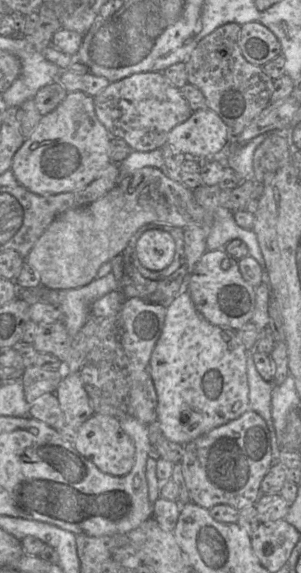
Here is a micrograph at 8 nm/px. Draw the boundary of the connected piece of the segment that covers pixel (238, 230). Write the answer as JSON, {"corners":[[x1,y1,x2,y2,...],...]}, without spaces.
{"corners":[[218,206,213,213,212,226,208,230,206,248,208,251,224,249,225,245,233,239,242,240,248,248,249,256,256,259,265,269,257,235,252,230,240,227,234,219,233,211]]}

